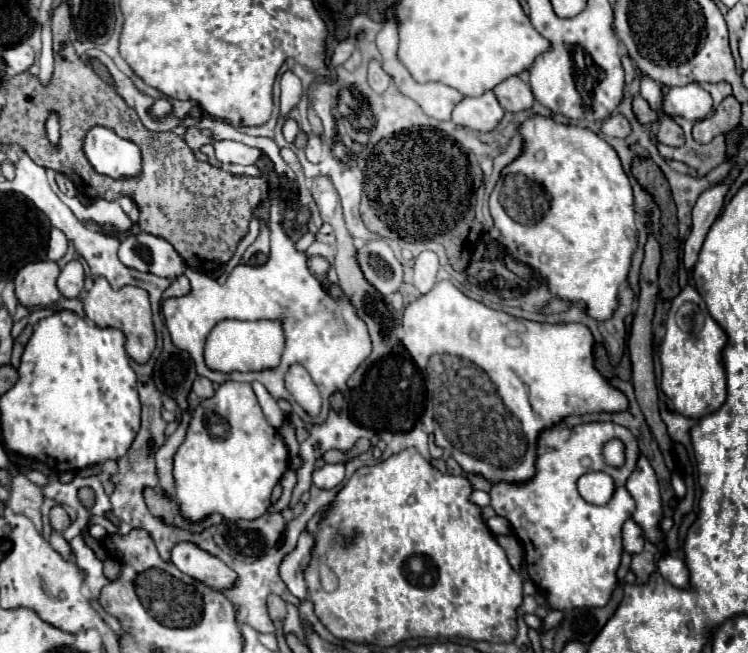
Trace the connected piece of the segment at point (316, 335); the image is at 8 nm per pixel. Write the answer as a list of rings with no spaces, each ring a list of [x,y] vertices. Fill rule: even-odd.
[[[287,176],[279,178],[277,188],[271,194],[271,208],[269,208],[269,236],[271,236],[271,252],[269,260],[263,266],[249,266],[239,264],[229,274],[225,284],[209,278],[207,274],[193,272],[191,268],[185,270],[185,276],[191,282],[191,292],[179,298],[167,298],[161,306],[165,316],[167,330],[171,334],[173,344],[179,350],[189,352],[195,362],[197,374],[209,378],[215,384],[225,380],[239,380],[239,382],[253,382],[259,380],[269,394],[279,400],[287,400],[293,406],[293,412],[309,424],[323,424],[329,412],[329,396],[333,392],[347,392],[347,378],[359,368],[359,364],[371,354],[371,340],[367,332],[367,324],[357,316],[355,306],[351,300],[341,294],[341,298],[331,298],[323,284],[309,272],[307,256],[295,248],[295,242],[283,230],[283,210],[285,210],[285,196],[283,190],[287,186]],[[221,320],[279,320],[283,324],[283,332],[287,336],[285,350],[277,368],[265,370],[265,374],[223,374],[209,370],[203,362],[203,346],[205,338],[211,328]],[[291,364],[303,364],[311,374],[313,382],[317,384],[323,396],[323,410],[317,418],[305,414],[305,410],[295,402],[295,398],[287,392],[283,384],[283,376]]]

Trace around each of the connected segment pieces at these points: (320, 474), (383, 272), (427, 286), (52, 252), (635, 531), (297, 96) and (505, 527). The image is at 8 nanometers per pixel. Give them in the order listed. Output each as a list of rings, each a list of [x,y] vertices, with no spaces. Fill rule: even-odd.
[[[325,464],[321,470],[313,472],[313,484],[317,488],[335,488],[345,478],[345,464]]]
[[[373,240],[359,248],[359,264],[365,278],[383,294],[393,294],[403,282],[403,266],[385,240]]]
[[[423,252],[419,258],[415,258],[413,268],[415,268],[413,286],[419,290],[419,294],[427,294],[433,288],[435,274],[439,270],[437,256],[433,252]]]
[[[51,228],[51,238],[49,238],[49,252],[47,252],[47,258],[49,260],[59,260],[65,256],[67,252],[67,238],[61,230],[57,228]]]
[[[627,520],[623,526],[623,550],[629,554],[639,554],[643,550],[643,544],[645,540],[641,528],[633,520]]]
[[[289,70],[281,76],[281,104],[279,104],[279,116],[287,118],[287,114],[299,104],[303,94],[299,78]]]
[[[494,516],[487,520],[487,526],[495,535],[512,535],[509,523],[501,516]]]

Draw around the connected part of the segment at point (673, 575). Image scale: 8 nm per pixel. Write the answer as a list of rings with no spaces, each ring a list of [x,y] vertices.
[[[663,556],[657,564],[657,570],[675,588],[689,588],[689,570],[683,560],[679,560],[675,556]]]

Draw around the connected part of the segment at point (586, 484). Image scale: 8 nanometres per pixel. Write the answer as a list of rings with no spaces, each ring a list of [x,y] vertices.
[[[581,476],[579,478],[579,494],[591,504],[605,504],[613,496],[611,480],[609,480],[609,484],[605,484],[605,488],[601,492],[597,492],[597,480],[585,480],[585,476]]]

